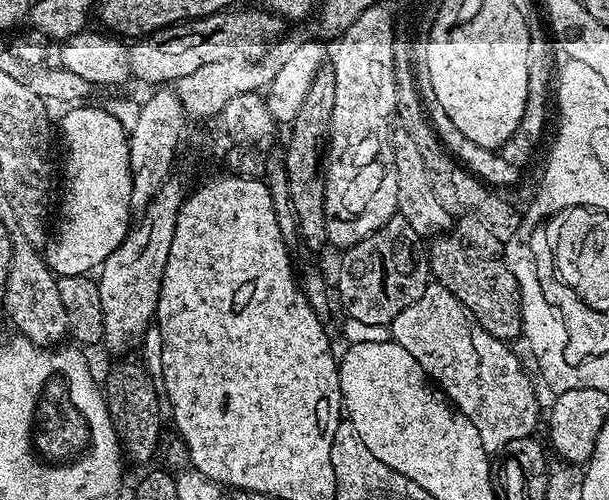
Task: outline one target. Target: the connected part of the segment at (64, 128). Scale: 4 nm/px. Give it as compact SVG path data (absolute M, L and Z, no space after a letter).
M70 107L70 112L61 120L61 128L59 124L59 140L65 143L66 148L65 193L61 196L61 217L55 220L57 240L50 239L43 248L45 265L56 277L83 276L100 269L108 255L124 242L131 227L131 158L127 131L108 107L83 107Z

